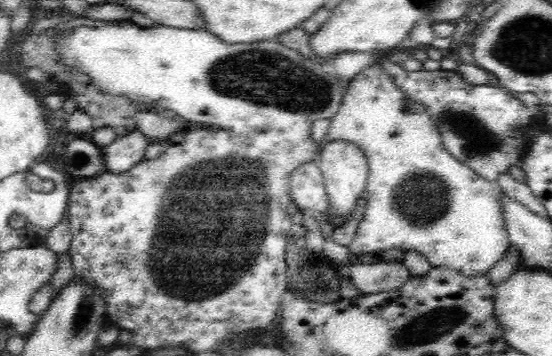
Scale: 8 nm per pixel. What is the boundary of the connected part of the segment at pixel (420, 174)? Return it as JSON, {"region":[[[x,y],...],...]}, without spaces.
{"region":[[[377,54],[377,62],[365,68],[349,84],[349,92],[343,96],[341,108],[337,116],[331,118],[331,128],[319,144],[325,146],[327,142],[333,140],[353,142],[365,152],[369,162],[369,180],[367,180],[369,202],[365,206],[359,230],[353,242],[349,244],[349,250],[355,254],[355,258],[367,252],[373,254],[391,248],[399,248],[403,252],[417,250],[435,268],[459,270],[461,274],[467,274],[471,278],[485,276],[489,270],[493,270],[493,266],[497,266],[505,258],[505,252],[513,246],[501,210],[501,198],[505,196],[505,192],[497,182],[481,178],[477,172],[461,164],[457,158],[449,154],[449,150],[443,148],[441,132],[437,130],[433,116],[425,110],[423,104],[407,98],[389,80],[389,76],[383,70],[385,60],[387,58]]]}

